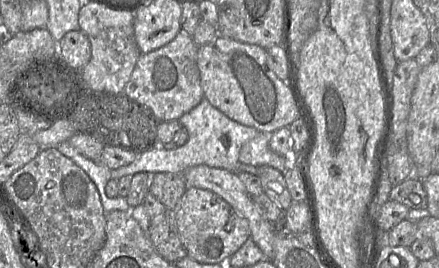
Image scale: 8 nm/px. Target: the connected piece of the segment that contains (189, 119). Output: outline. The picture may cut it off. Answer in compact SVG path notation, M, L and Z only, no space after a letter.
M205 97L195 108L181 116L179 122L188 132L188 140L184 145L176 148L154 147L141 155L137 155L132 163L111 170L112 178L119 180L123 176L134 175L139 172L150 174L166 172L182 175L186 169L198 165L240 173L237 171L240 149L246 142L259 134L257 129L242 125L227 117L213 107Z

